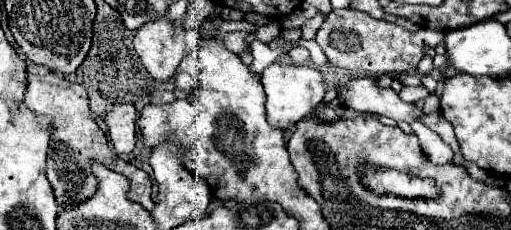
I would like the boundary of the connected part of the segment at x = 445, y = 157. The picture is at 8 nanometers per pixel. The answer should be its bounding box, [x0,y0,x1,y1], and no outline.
[411,120,453,164]

